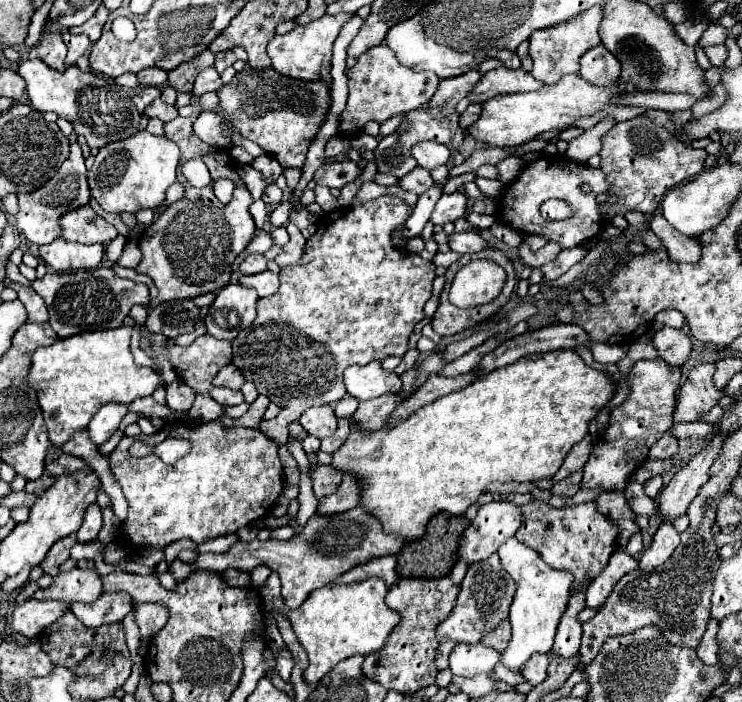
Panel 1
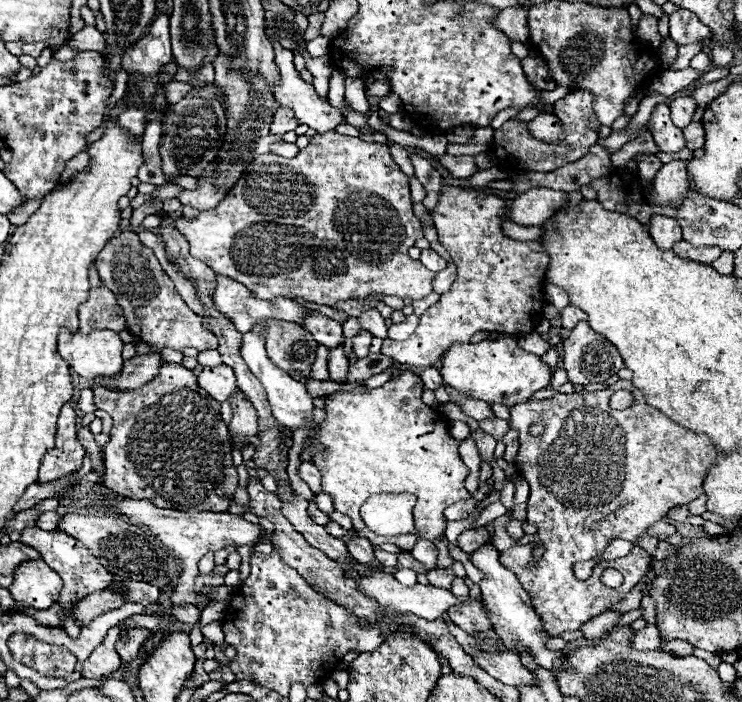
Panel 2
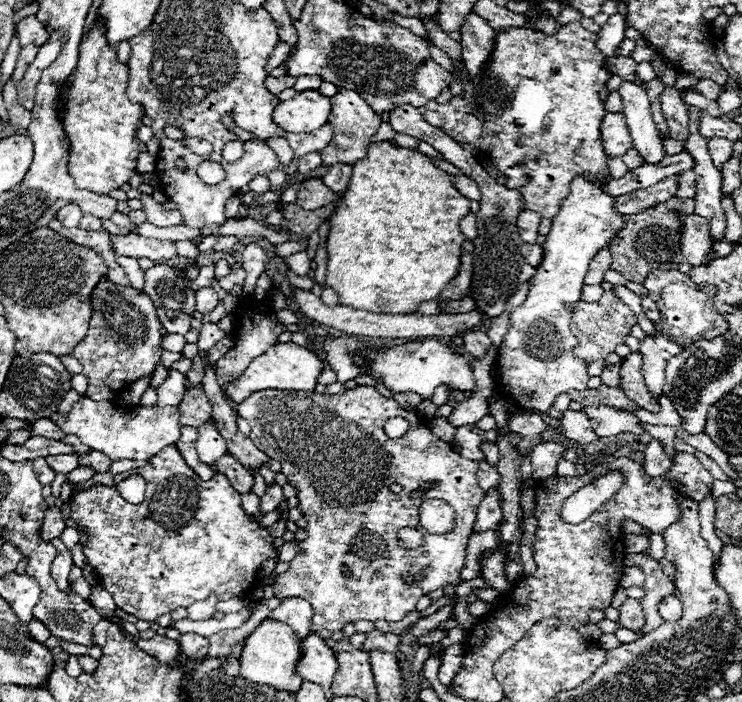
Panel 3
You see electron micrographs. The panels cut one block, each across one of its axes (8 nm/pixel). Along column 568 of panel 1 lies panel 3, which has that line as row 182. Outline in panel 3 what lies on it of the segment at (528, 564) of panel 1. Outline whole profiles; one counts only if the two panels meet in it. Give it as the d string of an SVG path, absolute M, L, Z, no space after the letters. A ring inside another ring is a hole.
M574 178L570 194L564 198L560 212L552 218L544 258L536 266L526 300L510 314L510 328L498 348L494 364L494 380L528 412L548 412L558 394L588 388L588 362L572 354L578 338L570 330L570 320L572 306L580 300L590 260L624 226L622 216L614 212L612 204L614 198L604 194L598 182Z

